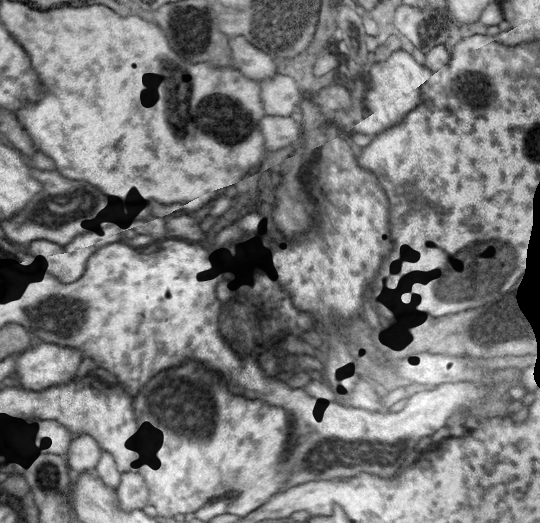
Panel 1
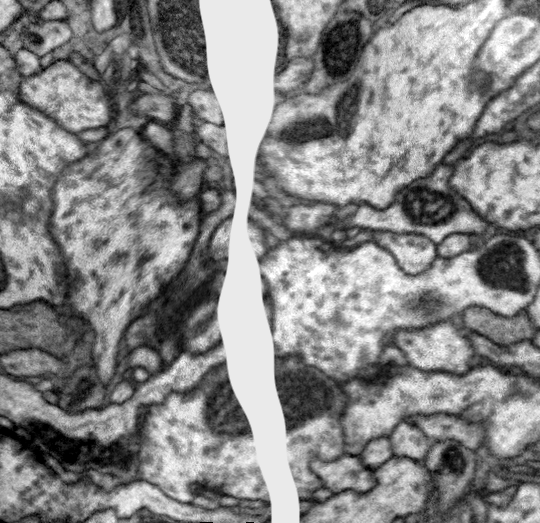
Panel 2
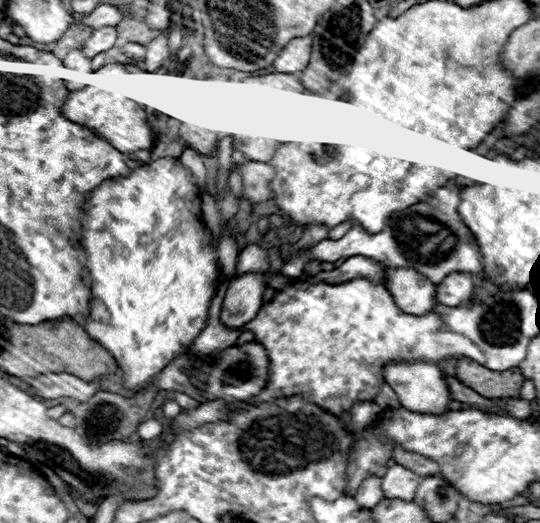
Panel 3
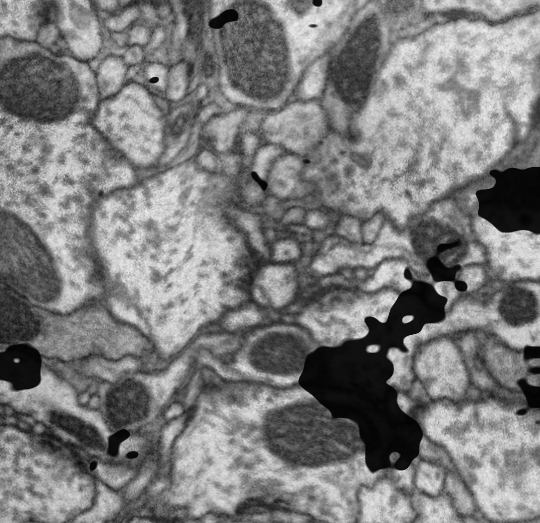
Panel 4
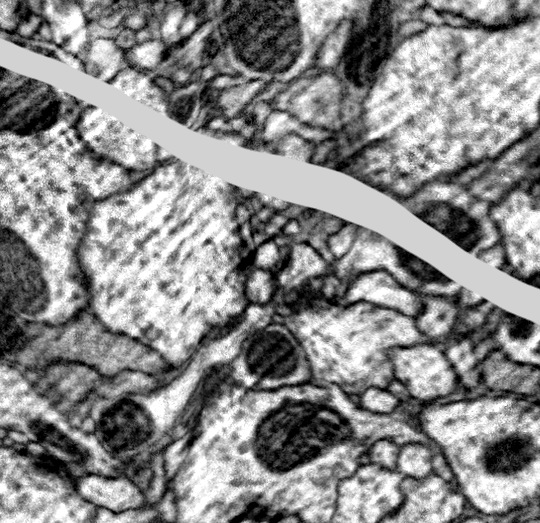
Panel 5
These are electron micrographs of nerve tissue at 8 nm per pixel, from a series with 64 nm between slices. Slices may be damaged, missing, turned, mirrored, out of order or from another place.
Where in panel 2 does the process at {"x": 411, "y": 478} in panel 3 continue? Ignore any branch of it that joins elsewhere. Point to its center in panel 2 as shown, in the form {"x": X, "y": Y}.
{"x": 409, "y": 442}

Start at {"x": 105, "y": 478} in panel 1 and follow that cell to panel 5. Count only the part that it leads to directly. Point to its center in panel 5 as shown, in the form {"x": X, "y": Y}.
{"x": 385, "y": 451}

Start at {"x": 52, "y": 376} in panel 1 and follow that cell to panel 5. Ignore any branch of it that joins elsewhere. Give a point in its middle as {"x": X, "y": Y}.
{"x": 422, "y": 368}

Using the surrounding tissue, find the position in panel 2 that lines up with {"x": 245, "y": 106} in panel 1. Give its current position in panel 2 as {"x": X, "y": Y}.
{"x": 281, "y": 119}

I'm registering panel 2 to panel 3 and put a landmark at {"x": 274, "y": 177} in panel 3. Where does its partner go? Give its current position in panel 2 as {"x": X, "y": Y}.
{"x": 276, "y": 143}

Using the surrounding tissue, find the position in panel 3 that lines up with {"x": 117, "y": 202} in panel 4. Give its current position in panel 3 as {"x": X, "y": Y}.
{"x": 103, "y": 193}

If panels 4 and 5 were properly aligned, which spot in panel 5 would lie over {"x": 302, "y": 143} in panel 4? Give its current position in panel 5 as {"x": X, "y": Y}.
{"x": 305, "y": 115}

